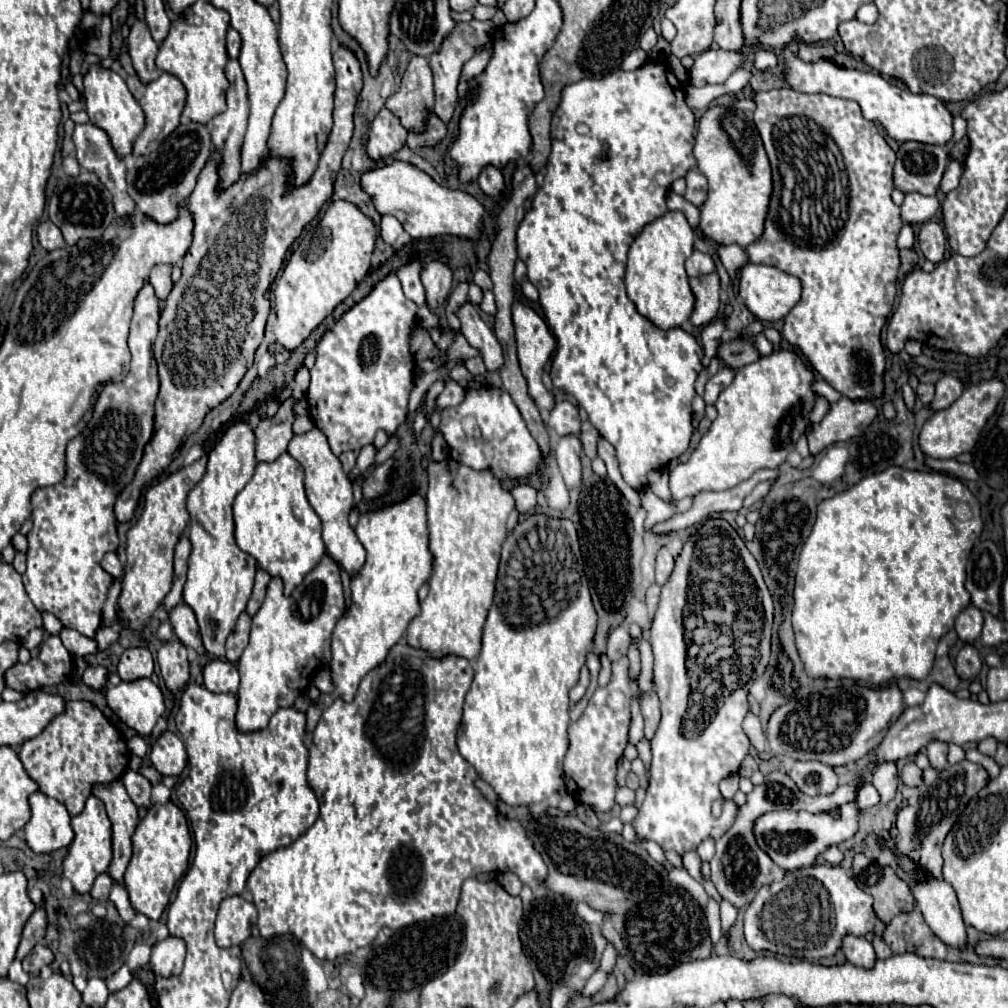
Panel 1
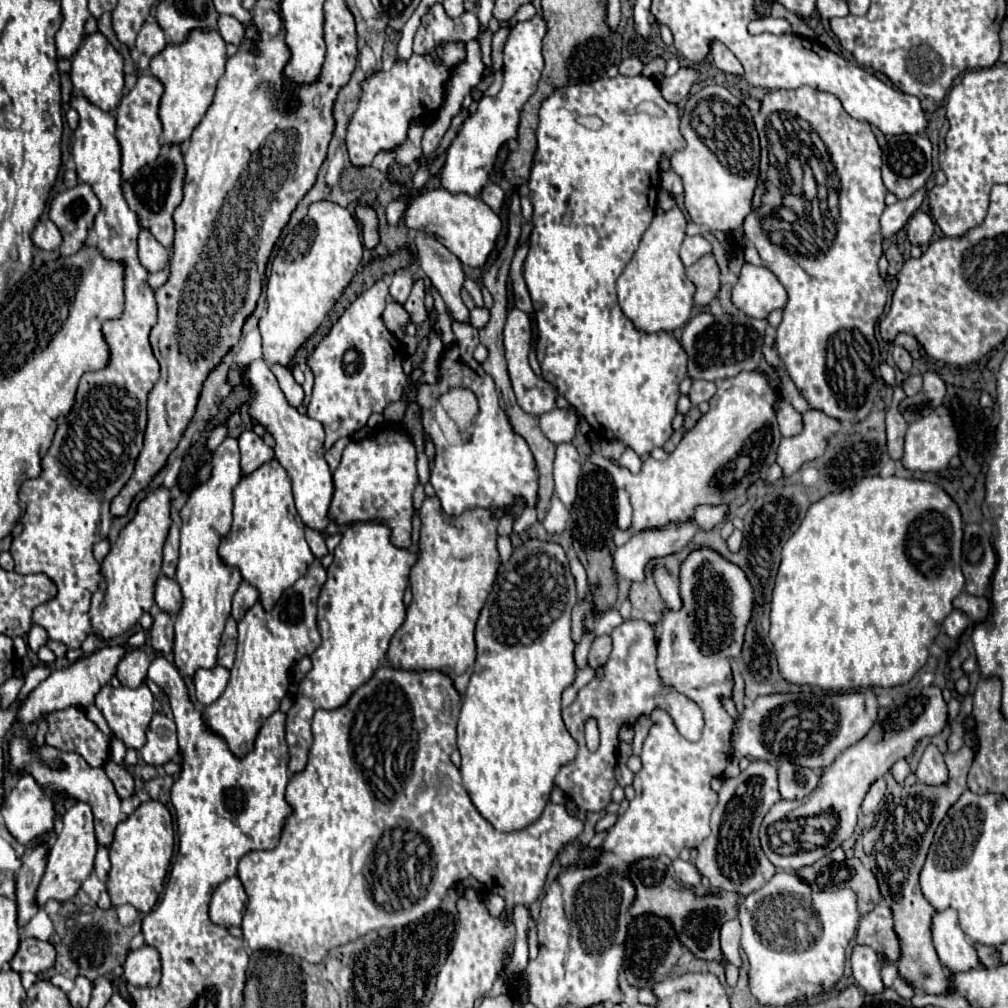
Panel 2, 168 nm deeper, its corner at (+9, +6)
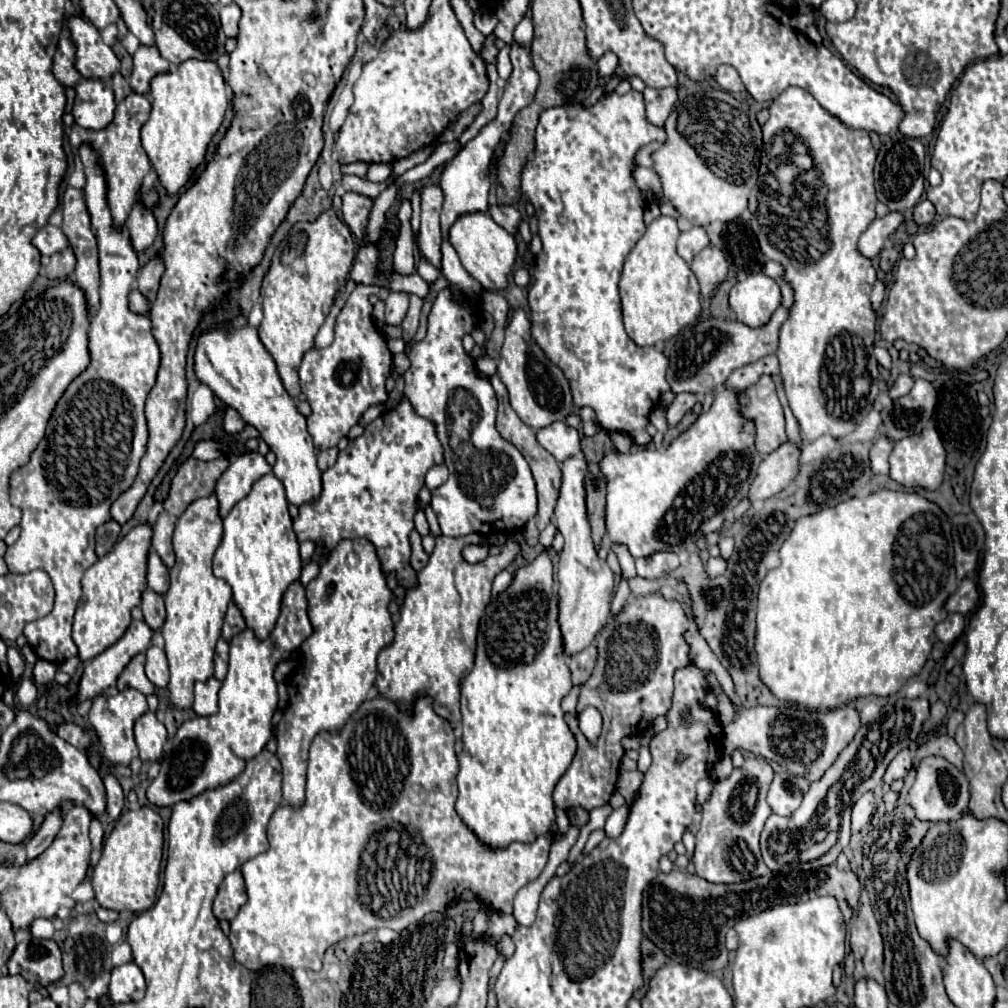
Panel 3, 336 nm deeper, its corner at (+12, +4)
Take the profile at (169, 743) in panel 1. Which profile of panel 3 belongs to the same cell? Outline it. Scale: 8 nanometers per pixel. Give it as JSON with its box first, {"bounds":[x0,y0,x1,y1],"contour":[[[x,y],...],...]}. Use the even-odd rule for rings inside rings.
{"bounds":[134,711,166,761],"contour":[[[146,711],[134,723],[134,737],[140,749],[142,761],[160,759],[164,743],[166,743],[166,727],[156,719],[154,713]]]}

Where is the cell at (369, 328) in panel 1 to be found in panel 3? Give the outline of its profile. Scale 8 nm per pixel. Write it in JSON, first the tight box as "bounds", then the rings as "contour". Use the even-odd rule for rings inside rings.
{"bounds":[298,285,392,451],"contour":[[[356,285],[336,317],[334,343],[326,349],[308,351],[298,369],[302,393],[312,407],[312,415],[308,417],[308,433],[320,451],[336,447],[370,405],[386,401],[386,379],[390,377],[392,353],[388,351],[386,339],[374,327],[370,303],[372,293],[380,293],[380,287]]]}

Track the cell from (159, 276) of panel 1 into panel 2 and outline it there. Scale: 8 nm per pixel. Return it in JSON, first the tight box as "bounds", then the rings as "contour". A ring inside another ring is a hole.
{"bounds":[139,229,171,273],"contour":[[[143,229],[139,233],[139,261],[141,261],[141,265],[149,273],[155,273],[155,271],[167,267],[169,259],[171,259],[169,249],[163,247],[155,237],[151,237],[151,233],[147,233]]]}

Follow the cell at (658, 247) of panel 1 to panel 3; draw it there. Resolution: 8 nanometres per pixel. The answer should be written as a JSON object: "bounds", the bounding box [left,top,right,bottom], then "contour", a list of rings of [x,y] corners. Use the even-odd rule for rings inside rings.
{"bounds":[620,215,700,347],"contour":[[[660,215],[646,227],[646,233],[626,257],[620,279],[622,315],[628,337],[640,347],[664,343],[700,317],[698,281],[688,263],[676,253],[678,235],[676,219]]]}

